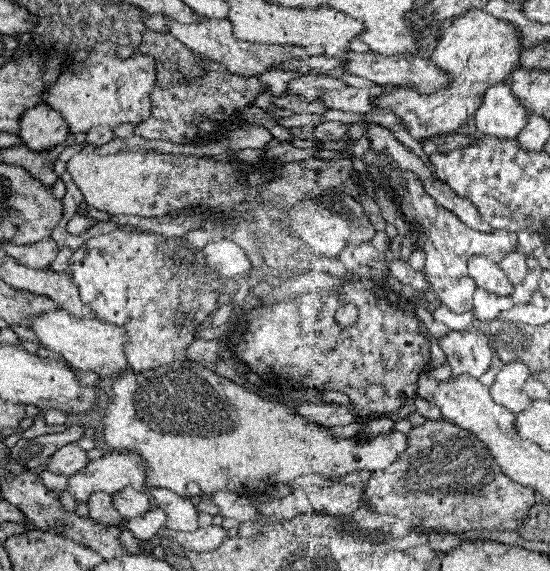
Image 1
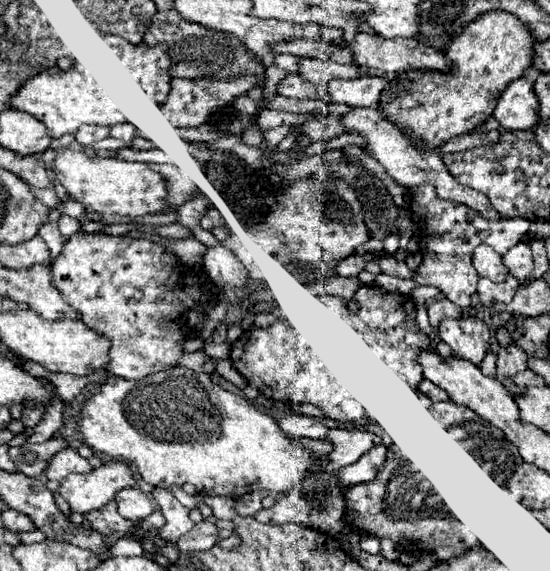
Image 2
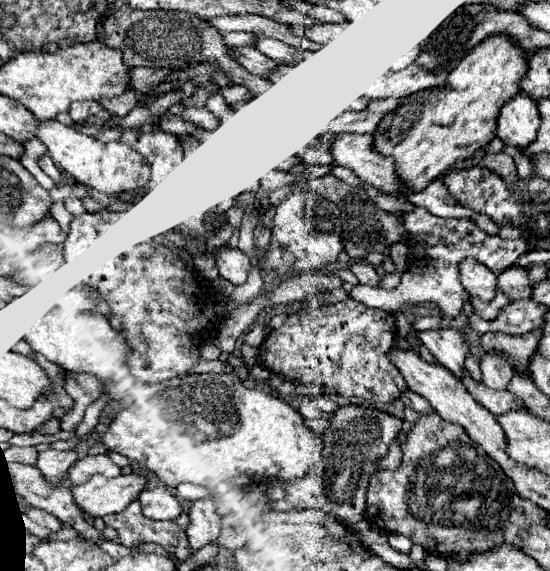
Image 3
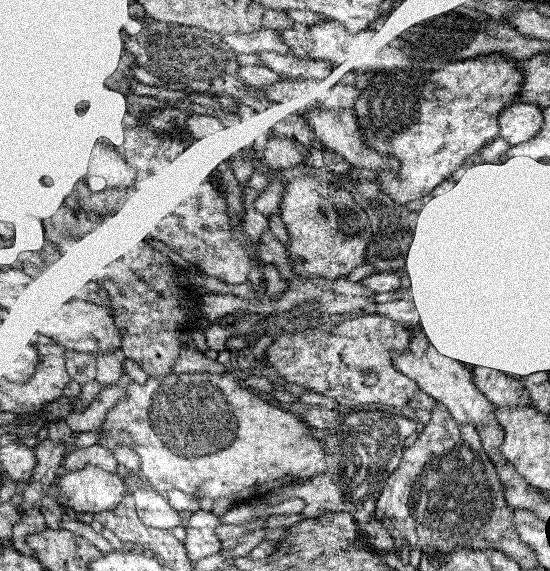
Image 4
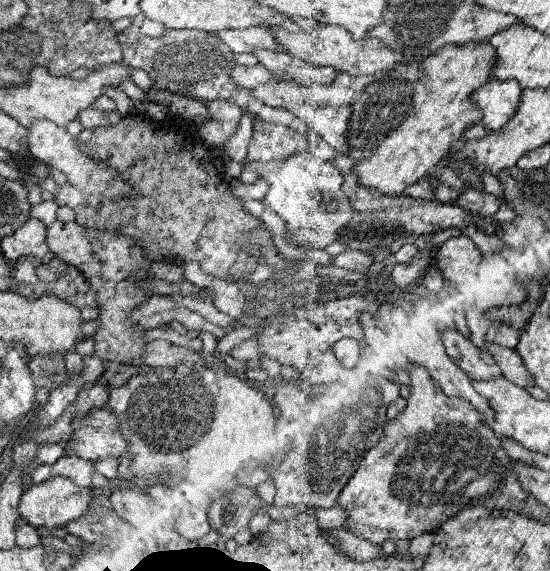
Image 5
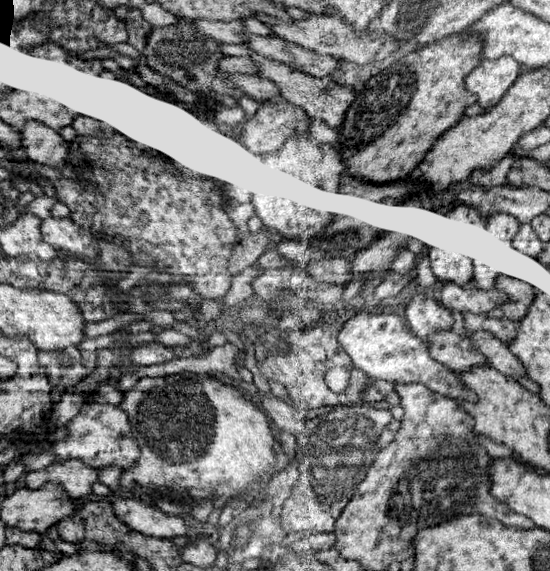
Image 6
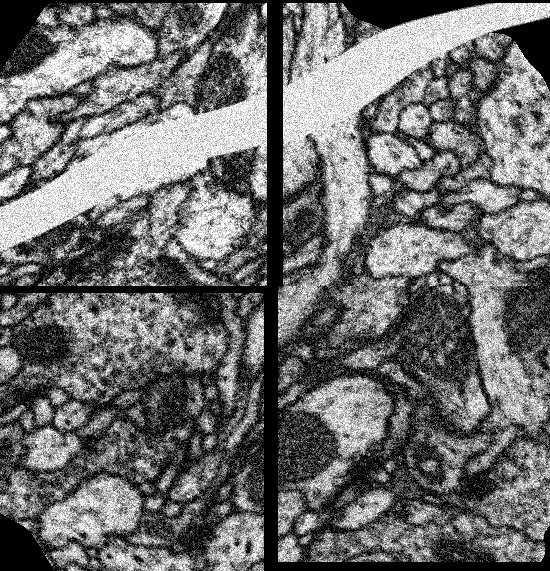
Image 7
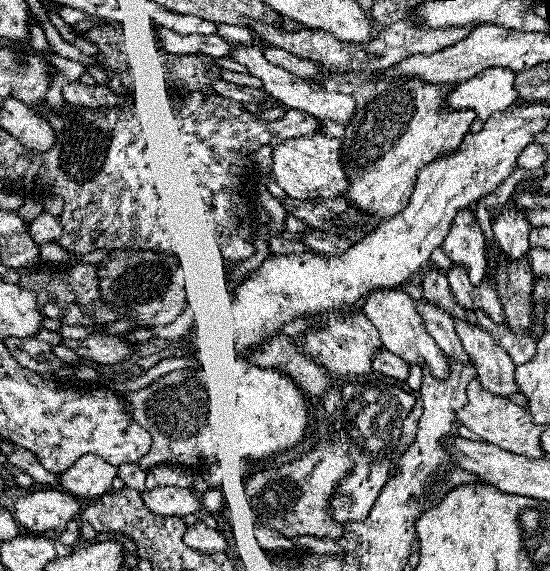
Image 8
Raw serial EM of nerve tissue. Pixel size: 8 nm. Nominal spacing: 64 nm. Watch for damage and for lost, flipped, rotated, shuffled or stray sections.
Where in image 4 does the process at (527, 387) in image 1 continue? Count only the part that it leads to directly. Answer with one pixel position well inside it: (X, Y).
(506, 392)

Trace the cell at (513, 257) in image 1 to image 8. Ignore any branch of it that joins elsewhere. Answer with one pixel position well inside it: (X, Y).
(540, 261)

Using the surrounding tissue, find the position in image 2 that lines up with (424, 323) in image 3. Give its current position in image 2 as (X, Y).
(437, 309)

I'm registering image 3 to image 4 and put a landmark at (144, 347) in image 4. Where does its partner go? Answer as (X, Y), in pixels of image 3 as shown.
(144, 355)

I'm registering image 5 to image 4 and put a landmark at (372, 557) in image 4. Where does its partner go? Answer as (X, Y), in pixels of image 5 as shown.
(341, 547)

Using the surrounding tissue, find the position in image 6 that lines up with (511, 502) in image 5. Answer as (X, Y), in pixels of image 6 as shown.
(496, 516)

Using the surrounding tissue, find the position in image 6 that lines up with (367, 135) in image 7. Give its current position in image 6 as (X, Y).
(459, 198)

